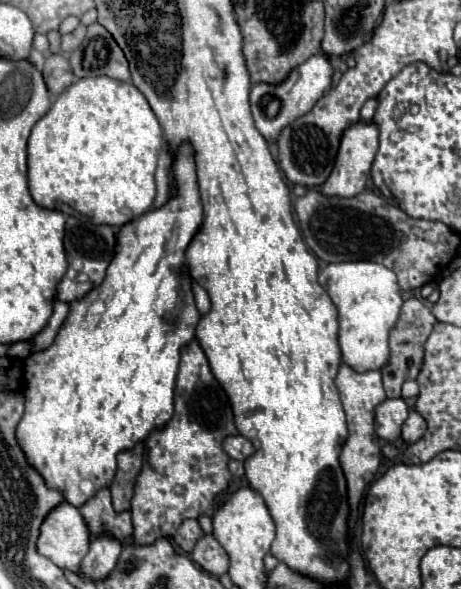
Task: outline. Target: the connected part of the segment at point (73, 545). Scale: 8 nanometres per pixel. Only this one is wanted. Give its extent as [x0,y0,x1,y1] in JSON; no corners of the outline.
[36,502,88,572]

